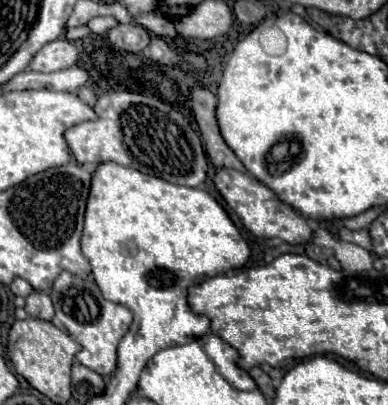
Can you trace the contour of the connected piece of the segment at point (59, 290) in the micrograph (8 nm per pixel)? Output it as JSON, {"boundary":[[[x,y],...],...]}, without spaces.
{"boundary":[[[62,273],[54,281],[50,297],[56,307],[52,323],[82,345],[82,351],[76,355],[76,359],[98,375],[112,375],[118,363],[116,347],[132,325],[132,311],[124,305],[104,299],[92,279],[80,279],[72,273]]]}

